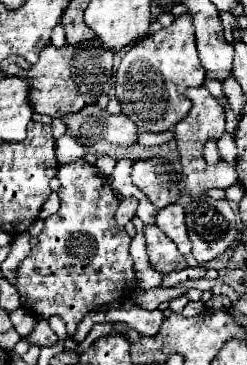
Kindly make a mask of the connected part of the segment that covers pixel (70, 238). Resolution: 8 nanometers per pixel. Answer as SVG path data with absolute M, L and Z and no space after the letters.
M84 159L76 163L62 165L58 169L60 179L60 201L62 207L56 215L48 217L44 223L44 231L38 235L38 243L32 247L30 255L20 263L18 269L18 291L26 297L26 303L38 315L40 319L48 319L52 315L58 315L68 329L68 337L76 333L78 323L94 309L100 309L108 303L122 303L130 297L130 293L138 287L136 271L132 257L128 253L130 249L130 237L124 227L120 227L114 221L114 213L118 209L118 199L114 197L108 181L100 175L96 175L94 165L86 163Z

